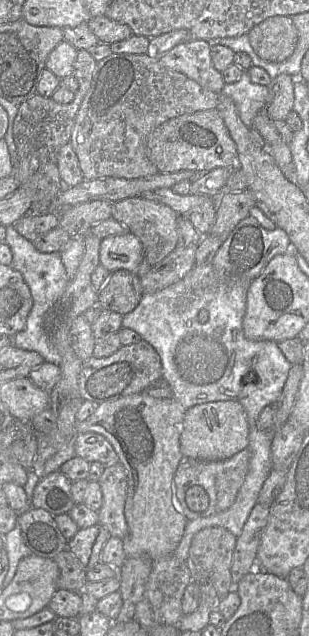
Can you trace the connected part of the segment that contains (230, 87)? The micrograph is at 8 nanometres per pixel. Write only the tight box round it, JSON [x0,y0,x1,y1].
[221,70,269,128]

